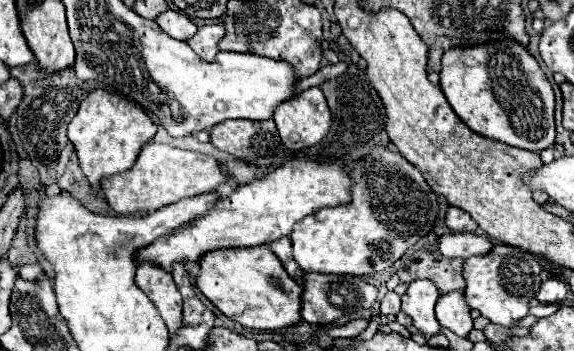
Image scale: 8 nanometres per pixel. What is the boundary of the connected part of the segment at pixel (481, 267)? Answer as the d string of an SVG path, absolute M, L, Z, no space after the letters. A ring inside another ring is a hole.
M497 244L493 246L493 252L485 256L467 258L463 270L463 276L467 280L467 304L479 310L481 316L489 318L493 324L515 328L515 324L529 314L529 300L535 298L541 286L539 272L541 266L533 254L521 252L521 248L513 248L509 244Z

